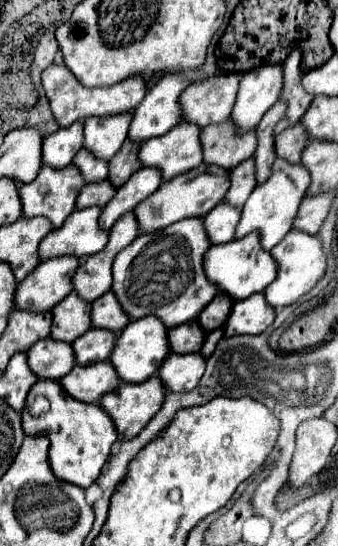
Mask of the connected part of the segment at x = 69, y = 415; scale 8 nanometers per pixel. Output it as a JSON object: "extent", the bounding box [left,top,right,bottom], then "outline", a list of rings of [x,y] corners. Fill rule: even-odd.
{"extent":[23,379,119,489],"outline":[[[39,379],[31,387],[25,409],[23,409],[23,431],[25,431],[25,435],[47,435],[51,439],[49,461],[51,461],[53,473],[59,479],[75,483],[83,489],[97,481],[97,477],[111,453],[113,443],[119,437],[113,419],[101,409],[101,405],[81,403],[81,401],[73,399],[69,393],[63,391],[61,383],[53,381],[53,379]],[[37,395],[45,395],[51,401],[51,409],[47,413],[33,417],[27,407],[33,403],[33,399]]]}

